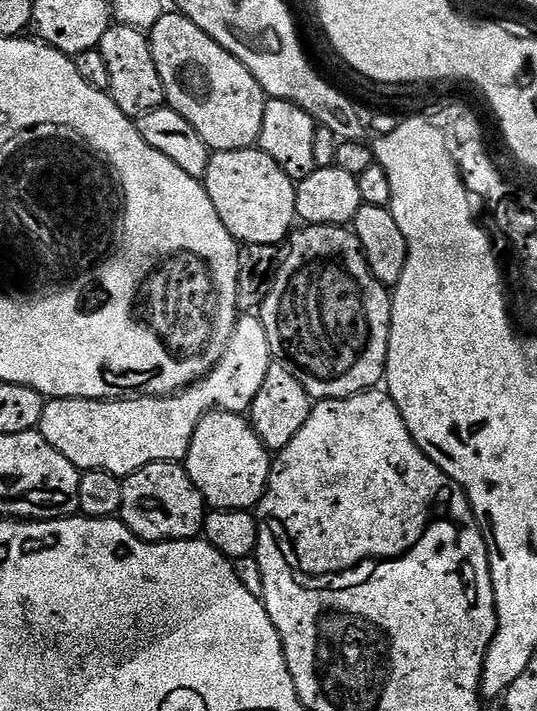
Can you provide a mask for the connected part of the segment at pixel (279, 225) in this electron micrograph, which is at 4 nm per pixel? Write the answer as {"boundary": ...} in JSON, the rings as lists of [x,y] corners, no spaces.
{"boundary":[[[259,147],[212,152],[202,183],[231,239],[244,244],[276,246],[293,231],[292,220],[297,219],[296,184]]]}

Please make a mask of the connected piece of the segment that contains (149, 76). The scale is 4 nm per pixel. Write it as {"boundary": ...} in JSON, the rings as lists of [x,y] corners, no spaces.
{"boundary":[[[113,23],[106,34],[102,34],[98,51],[102,62],[106,62],[108,71],[106,91],[118,110],[135,118],[165,103],[162,78],[158,78],[158,68],[154,66],[152,48],[148,45],[148,36],[145,33],[125,24]]]}

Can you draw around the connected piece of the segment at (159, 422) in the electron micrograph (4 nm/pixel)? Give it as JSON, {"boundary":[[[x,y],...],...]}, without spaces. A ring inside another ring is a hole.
{"boundary":[[[201,378],[175,394],[136,394],[119,400],[49,399],[42,410],[39,434],[81,473],[108,472],[126,477],[147,464],[182,462],[198,422],[217,407],[216,384]]]}

